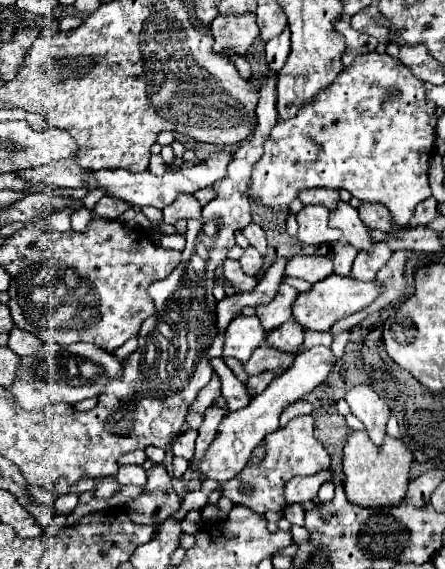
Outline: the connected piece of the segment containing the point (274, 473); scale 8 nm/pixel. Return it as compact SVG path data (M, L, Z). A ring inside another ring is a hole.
M298 416L288 422L288 426L268 434L266 440L266 458L260 464L248 464L236 478L222 484L222 496L230 498L234 504L248 506L250 510L264 514L268 510L280 512L284 510L286 502L282 496L284 482L300 474L312 474L312 470L326 470L330 466L330 456L326 448L314 438L312 416ZM238 484L250 484L250 494L238 492Z

